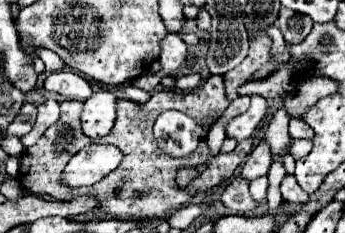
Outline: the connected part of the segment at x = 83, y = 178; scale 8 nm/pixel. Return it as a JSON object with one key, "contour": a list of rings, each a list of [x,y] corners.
{"contour":[[[90,144],[70,159],[62,172],[62,184],[69,187],[92,186],[116,170],[122,162],[122,152],[116,146]]]}

